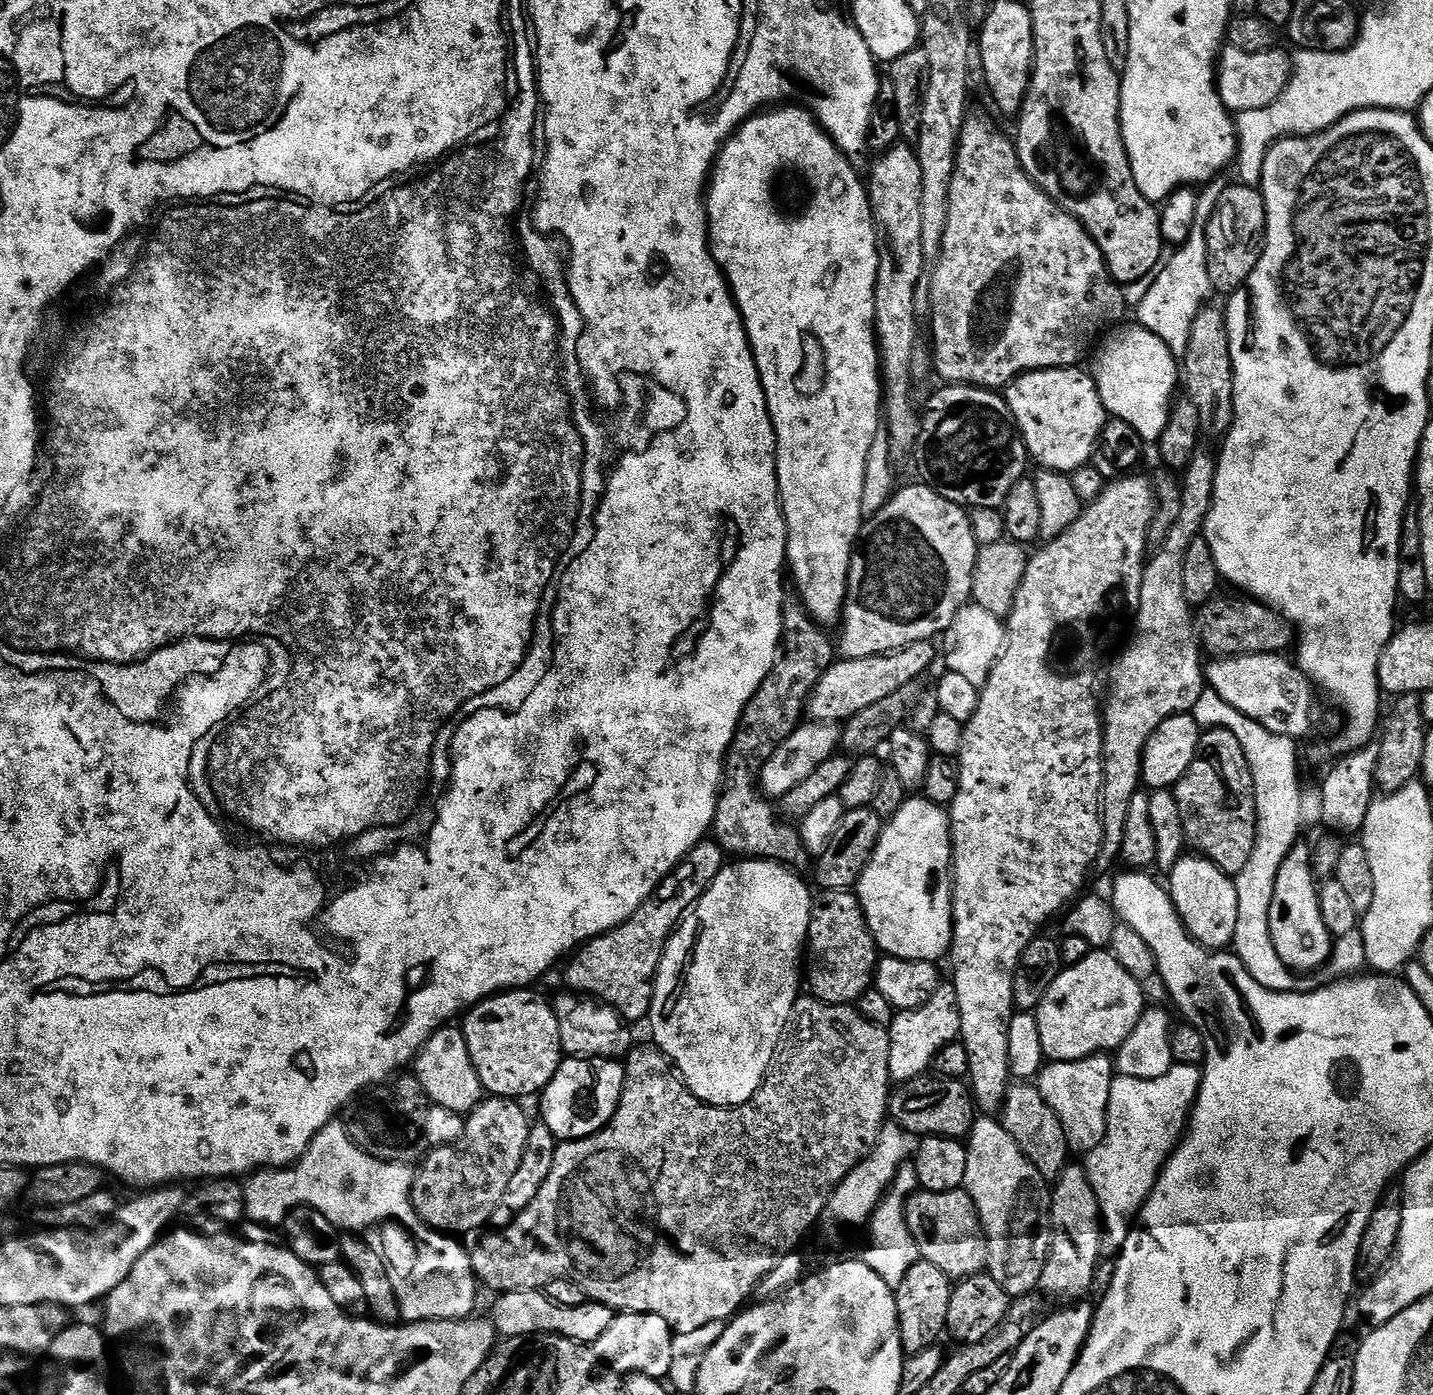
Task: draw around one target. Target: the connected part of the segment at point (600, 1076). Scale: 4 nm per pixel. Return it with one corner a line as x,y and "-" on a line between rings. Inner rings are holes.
564,1058
542,1091
539,1119
550,1126
557,1141
581,1140
601,1132
620,1105
624,1089
624,1064
616,1058

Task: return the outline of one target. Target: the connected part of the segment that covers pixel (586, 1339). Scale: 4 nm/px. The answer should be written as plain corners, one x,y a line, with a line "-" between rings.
543,1291
505,1292
495,1297
490,1323
501,1337
534,1336
538,1332
549,1332
552,1336
565,1336
580,1344
592,1345
602,1334
606,1334
614,1312
605,1304
589,1302
582,1306
558,1306
550,1302

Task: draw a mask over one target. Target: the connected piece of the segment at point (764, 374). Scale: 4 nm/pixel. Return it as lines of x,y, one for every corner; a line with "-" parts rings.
776,106
771,110
761,110
755,116
748,117
727,140
720,146
720,153
716,155
716,162
712,166
711,173
706,185
706,207
708,209
708,249
712,252
714,262
722,270
722,274
728,280
728,288
732,291
732,296
736,300
736,305
740,311
740,316
744,320
744,329
748,335
748,345
752,348
752,353
758,366
758,374
762,382
762,390
766,394
766,402
770,410
772,425
776,431
776,477
780,487
780,509
784,511
784,521
788,531
788,558
786,561
787,571
790,573
790,580
796,583
795,591
798,593
800,601
806,606
806,610
812,615
813,620
821,626
829,626
841,619
844,614
844,599
848,589
848,567
852,552
856,549
856,539
860,537
860,527
864,525
866,517
862,514
862,486
864,485
864,475
866,474
866,462
870,454
870,446
874,446
874,438
882,432
882,361
878,351
878,341
876,338
876,311
874,310
874,298
876,297
876,279
878,278
878,262
880,261
881,245
878,243
878,229
872,221
872,207
868,201
868,189
862,176
852,169
853,161
841,152
840,147
824,133
823,128
816,123
815,116
808,111
807,107
788,108
792,106

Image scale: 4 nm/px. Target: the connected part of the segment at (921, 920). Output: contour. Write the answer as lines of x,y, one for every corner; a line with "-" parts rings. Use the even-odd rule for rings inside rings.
923,798
905,799
898,814
885,823
878,846
854,891
860,899
870,934
884,956
933,962
940,962
943,956
945,959
952,946
952,822
949,813
941,805

